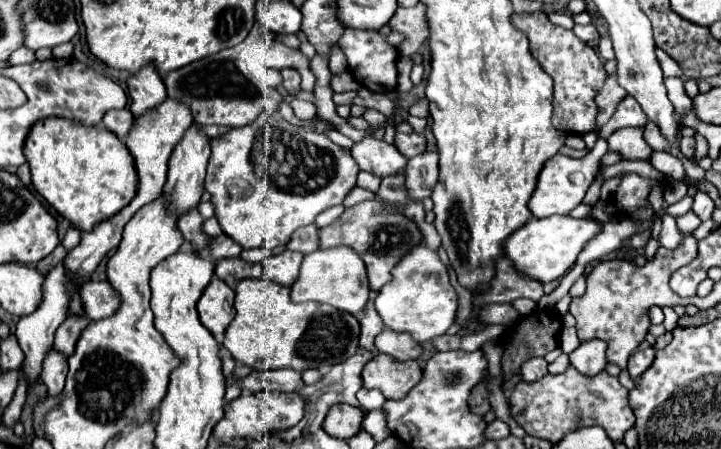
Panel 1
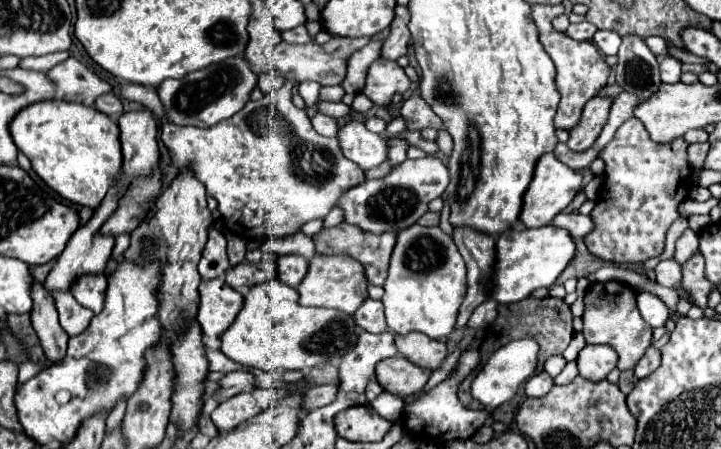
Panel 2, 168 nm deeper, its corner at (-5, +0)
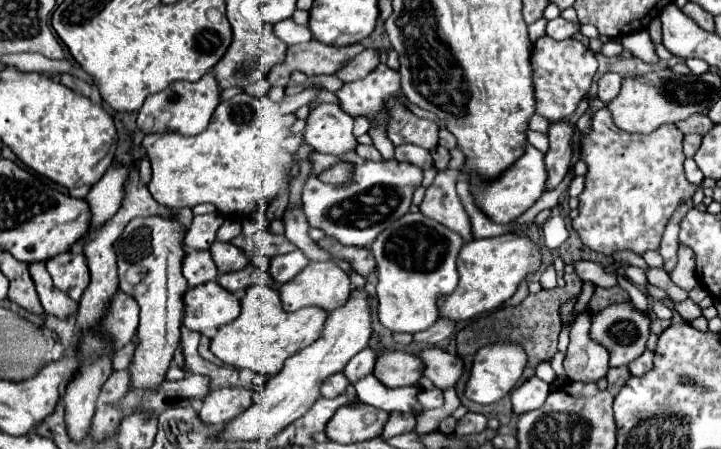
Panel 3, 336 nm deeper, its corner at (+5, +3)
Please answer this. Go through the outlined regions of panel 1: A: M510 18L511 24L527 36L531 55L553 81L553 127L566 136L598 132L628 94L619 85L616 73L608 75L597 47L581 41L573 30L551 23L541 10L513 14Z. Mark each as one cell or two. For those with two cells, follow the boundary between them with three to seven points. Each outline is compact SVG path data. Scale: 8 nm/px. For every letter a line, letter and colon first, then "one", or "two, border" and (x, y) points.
A: two, border (608, 75), (594, 96), (597, 108), (595, 121), (598, 127)

